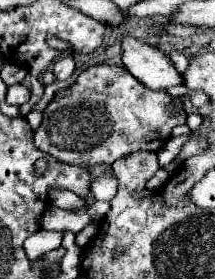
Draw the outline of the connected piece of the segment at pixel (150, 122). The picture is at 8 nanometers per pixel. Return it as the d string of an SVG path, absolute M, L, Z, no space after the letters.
M99 63L81 71L71 87L59 89L55 93L53 101L43 111L41 127L35 131L35 145L59 161L67 161L69 165L79 165L85 169L95 163L111 165L121 155L125 157L127 153L135 153L135 151L157 151L171 137L169 131L175 125L185 123L185 113L169 111L167 109L169 103L171 103L171 97L167 95L167 91L163 89L153 91L145 87L125 67Z

